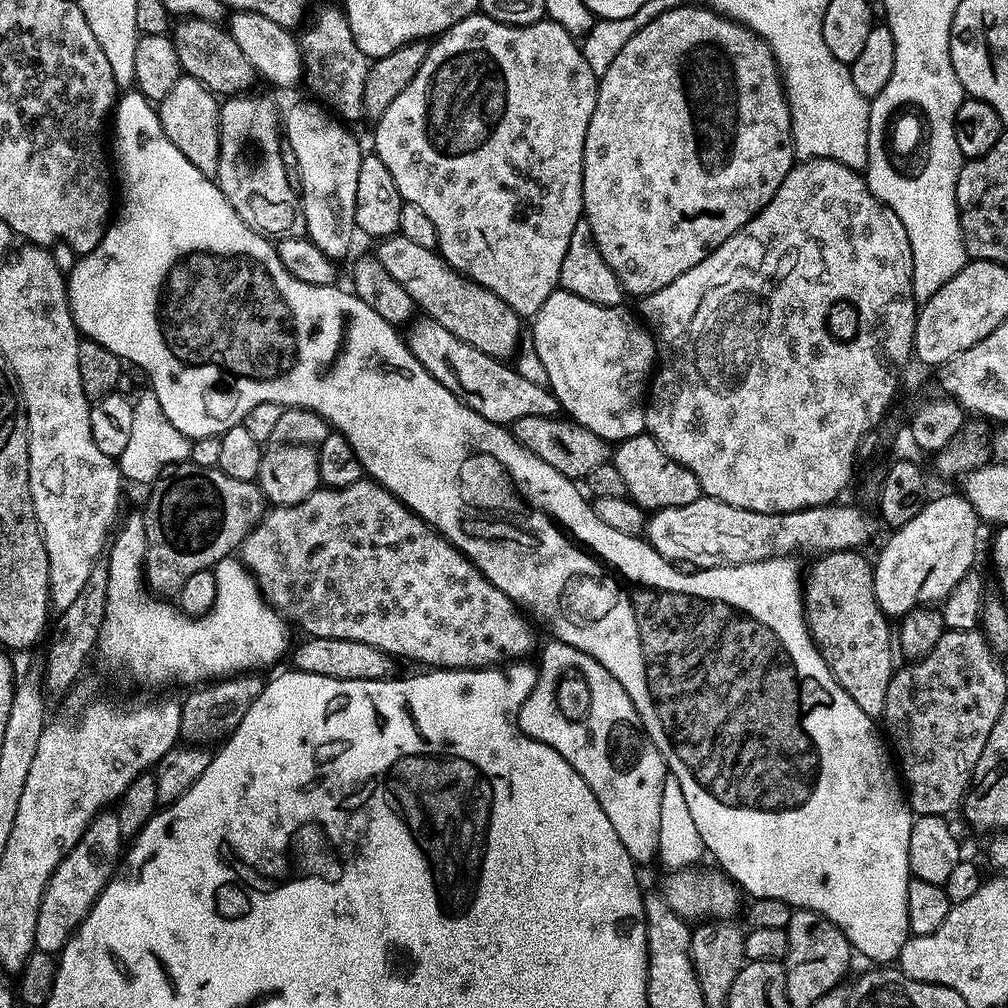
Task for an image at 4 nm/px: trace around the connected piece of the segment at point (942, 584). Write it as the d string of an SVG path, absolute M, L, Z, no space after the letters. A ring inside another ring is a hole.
M963 495L940 496L929 499L910 522L906 522L901 528L891 533L892 537L884 544L880 557L875 557L872 569L872 581L874 582L874 594L878 606L889 618L901 618L907 612L913 612L915 608L926 608L939 605L948 597L950 590L958 586L958 582L967 572L973 571L976 560L976 535L980 532L982 521L976 515L974 506L970 506Z

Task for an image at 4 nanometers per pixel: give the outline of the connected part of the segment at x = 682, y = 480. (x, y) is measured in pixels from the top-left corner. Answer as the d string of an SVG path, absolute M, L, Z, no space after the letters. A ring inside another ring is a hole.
M641 434L619 441L611 453L610 462L618 470L618 474L622 474L622 482L626 482L628 499L639 508L659 510L686 506L699 500L702 495L698 478L694 478L694 474L686 470L686 466L674 462L674 458L670 458L666 450L662 450L662 446L653 436Z

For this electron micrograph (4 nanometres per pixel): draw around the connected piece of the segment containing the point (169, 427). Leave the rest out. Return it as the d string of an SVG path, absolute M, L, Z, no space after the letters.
M145 390L134 404L134 427L130 430L130 442L126 450L118 457L120 475L125 481L133 480L136 484L151 485L160 479L173 466L183 464L192 455L192 441L180 433L166 418L156 393Z

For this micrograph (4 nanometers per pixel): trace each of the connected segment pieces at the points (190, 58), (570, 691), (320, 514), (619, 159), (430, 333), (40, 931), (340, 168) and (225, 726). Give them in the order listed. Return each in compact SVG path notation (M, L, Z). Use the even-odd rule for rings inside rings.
M184 18L177 24L180 25L177 28L175 25L171 29L170 39L178 54L180 67L187 75L193 76L211 92L224 98L244 94L251 89L248 87L258 80L258 73L246 56L242 54L242 50L238 50L238 44L234 42L231 32L211 20Z
M555 638L549 639L544 653L538 663L536 685L520 711L520 729L530 738L554 748L574 770L594 790L602 810L606 810L606 818L618 833L622 846L630 854L637 865L644 866L657 859L659 850L659 822L662 811L662 792L666 765L662 754L654 746L654 742L646 738L644 725L640 723L640 715L634 702L628 700L626 690L613 681L605 668L599 667L592 656L574 646L564 644ZM568 696L581 696L584 699L584 717L581 720L568 720L564 707L568 704Z
M361 478L354 486L345 488L321 487L310 498L293 508L273 507L264 519L253 528L252 533L241 542L238 549L239 559L251 572L260 587L260 594L276 609L281 617L293 620L309 637L318 638L350 638L354 642L366 642L366 646L374 646L388 653L393 658L405 656L408 660L417 660L420 666L431 666L436 670L446 668L490 668L503 666L509 662L520 662L536 644L536 636L528 625L529 617L498 586L493 584L467 560L455 546L431 528L421 516L410 511L397 496L390 494L383 486L371 478Z
M685 3L683 8L671 8L658 18L654 18L622 50L618 50L618 58L610 62L610 70L599 77L596 90L596 105L590 118L590 126L586 130L586 146L584 147L584 169L582 170L582 198L584 199L583 219L587 220L594 234L594 242L606 258L606 266L614 270L618 282L629 297L643 298L670 286L674 278L686 274L698 262L702 262L726 238L730 238L742 226L749 224L753 216L757 216L762 208L774 198L778 186L786 178L794 163L792 147L792 119L788 109L788 99L784 97L784 85L776 67L776 59L768 48L768 44L751 32L745 24L721 16L710 8L702 8L695 3Z
M427 318L413 319L406 328L406 343L414 358L418 358L418 362L422 362L428 373L438 378L450 394L490 422L511 426L518 418L561 415L560 403L551 388L535 385L515 367L507 368L507 363L494 359L490 354L482 354L482 350L474 350L470 342L454 338L454 334L450 334L446 326L438 326L438 322Z
M105 810L90 822L82 838L62 858L54 870L46 890L42 894L42 906L38 906L38 926L34 926L35 951L59 954L66 942L76 933L86 914L94 906L100 892L116 874L122 860L122 837L115 811Z
M319 103L296 104L282 116L282 132L286 137L287 151L294 154L296 159L295 175L298 180L298 204L302 209L302 228L307 239L322 250L333 262L340 259L352 248L352 239L358 236L356 227L356 195L358 194L358 170L362 159L360 144L347 132L345 125L338 122L337 117Z
M241 674L193 687L189 691L192 693L186 698L183 697L180 705L182 710L181 737L192 746L212 746L212 743L215 745L217 742L227 740L242 722L242 718L246 718L246 710L254 706L258 694L262 694L266 680L265 677L260 676L263 675Z

